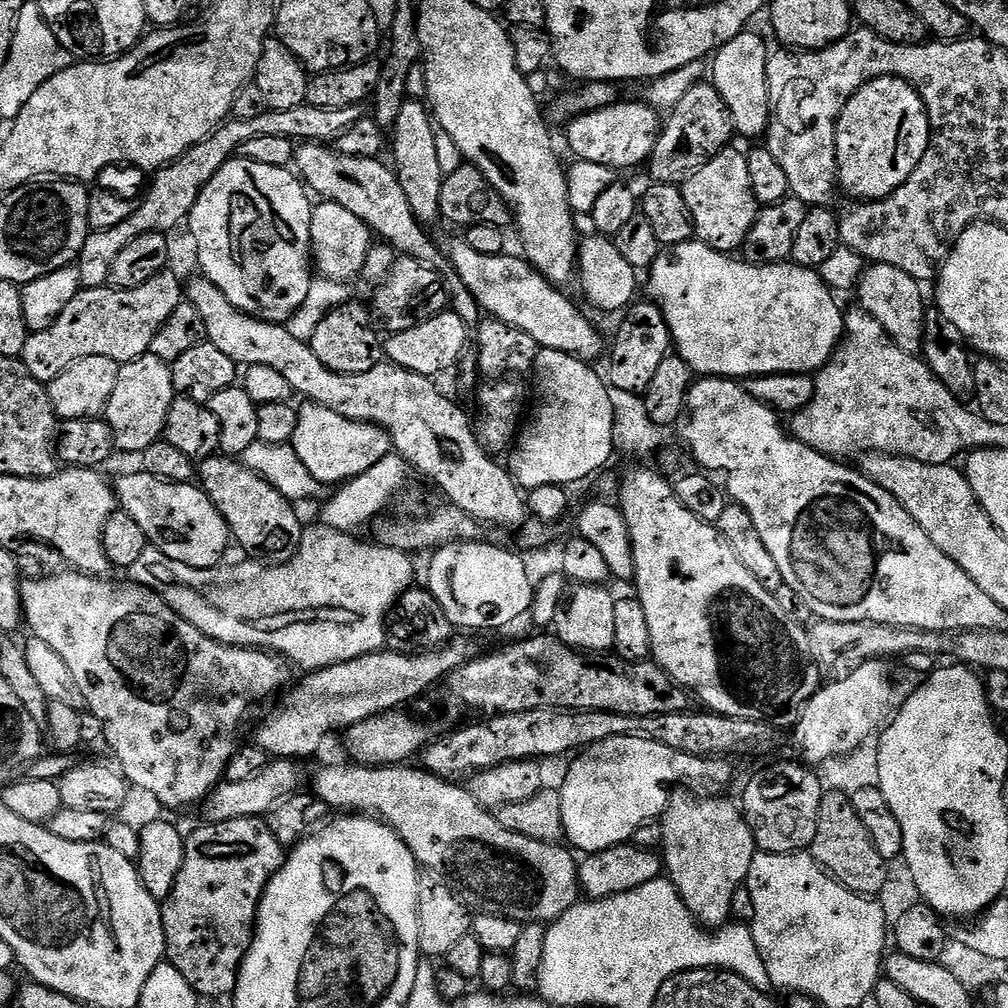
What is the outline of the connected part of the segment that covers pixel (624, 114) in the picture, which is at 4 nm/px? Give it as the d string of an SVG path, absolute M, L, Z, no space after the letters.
M617 102L602 110L582 114L577 120L569 120L568 148L576 160L585 160L601 164L613 170L636 168L651 156L656 139L660 136L662 116L657 109L647 102L641 104L624 104Z

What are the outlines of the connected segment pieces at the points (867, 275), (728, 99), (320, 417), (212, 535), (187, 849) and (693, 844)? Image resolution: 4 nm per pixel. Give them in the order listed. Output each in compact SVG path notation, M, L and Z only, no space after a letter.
M869 263L864 273L860 275L860 283L854 289L859 307L869 312L890 334L890 338L904 352L919 353L922 346L922 334L924 333L924 292L921 281L910 278L902 270L885 264Z
M753 30L738 33L726 46L722 46L710 60L710 83L722 94L722 102L730 110L733 129L744 136L763 137L772 117L770 94L768 93L768 58L770 48Z
M311 402L301 403L296 413L298 430L294 430L292 449L298 458L302 458L302 466L306 466L306 470L310 470L310 474L314 474L314 478L318 478L322 485L341 486L357 480L393 451L388 431L376 424L363 424L342 418L342 414L334 414L334 410L326 410L326 406Z
M143 470L118 477L114 487L119 507L142 526L142 534L146 534L149 545L162 550L166 558L186 562L191 568L214 568L221 563L220 552L230 545L228 524L203 488L192 482L165 484Z
M234 818L230 822L222 822L214 824L211 822L203 825L197 832L188 832L184 841L184 861L182 862L182 870L178 870L178 878L174 882L174 890L170 890L170 894L162 902L160 913L162 914L162 926L166 934L166 953L167 963L174 966L174 970L178 970L178 974L182 974L182 978L186 978L186 982L190 982L190 986L195 990L197 997L204 996L224 996L231 997L236 990L238 982L238 974L242 962L246 958L246 954L252 945L252 934L256 926L256 915L258 914L258 906L260 900L264 897L264 891L269 882L272 881L272 875L284 865L286 859L285 845L278 842L278 838L274 838L274 834L268 829L267 823L260 818Z
M676 790L669 795L668 808L665 810L663 816L660 817L658 823L662 826L662 864L666 869L667 879L672 881L674 887L678 890L678 894L682 898L684 905L690 910L690 914L696 917L697 921L705 929L719 930L725 927L726 921L732 916L732 903L734 902L734 894L747 881L748 871L750 870L750 862L758 851L752 831L748 828L747 820L742 818L742 812L739 807L736 808L728 800L699 800L695 796L695 791L692 790Z

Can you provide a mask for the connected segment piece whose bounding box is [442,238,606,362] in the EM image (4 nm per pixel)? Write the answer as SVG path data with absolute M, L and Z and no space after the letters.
M462 238L448 240L442 244L442 252L450 263L451 271L458 274L458 278L474 294L481 309L491 319L501 320L510 326L518 326L534 338L540 348L562 350L566 354L576 356L585 362L596 362L606 352L606 340L600 337L600 332L576 309L572 300L563 296L561 289L550 283L545 276L533 268L527 260L519 255L491 256L477 254L470 250L470 246Z

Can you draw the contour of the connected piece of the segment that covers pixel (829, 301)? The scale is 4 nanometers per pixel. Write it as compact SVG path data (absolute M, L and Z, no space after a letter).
M695 238L665 247L660 257L654 261L648 276L648 288L651 299L662 310L672 335L675 355L682 357L693 370L697 377L723 376L725 378L751 378L754 376L769 376L770 374L794 374L802 372L815 374L824 367L840 344L840 337L844 335L844 312L837 297L831 288L827 288L819 271L814 268L804 268L800 264L785 262L783 264L749 264L743 258L733 258L729 253L719 252L706 246Z

